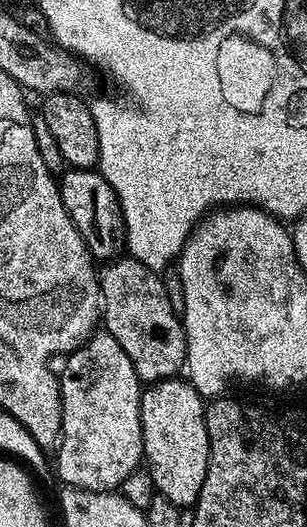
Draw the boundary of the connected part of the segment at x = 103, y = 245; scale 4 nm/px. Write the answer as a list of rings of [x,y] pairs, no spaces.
[[[66,169],[60,175],[63,208],[71,216],[79,236],[83,236],[85,247],[97,260],[112,260],[122,253],[125,246],[125,221],[121,215],[121,205],[107,180],[96,169]]]

